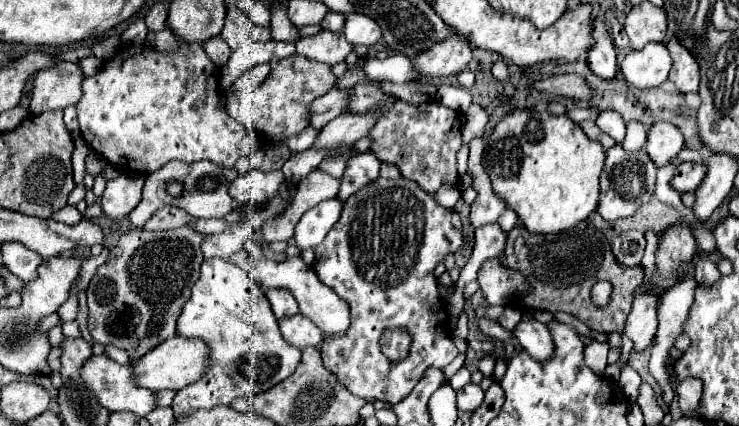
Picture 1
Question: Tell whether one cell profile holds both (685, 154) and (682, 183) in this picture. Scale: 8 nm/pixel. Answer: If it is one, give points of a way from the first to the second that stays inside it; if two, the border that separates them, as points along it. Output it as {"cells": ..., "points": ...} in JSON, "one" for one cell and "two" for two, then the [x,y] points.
{"cells":"two","points":[[676,166],[681,165],[685,162],[699,163],[704,161]]}

